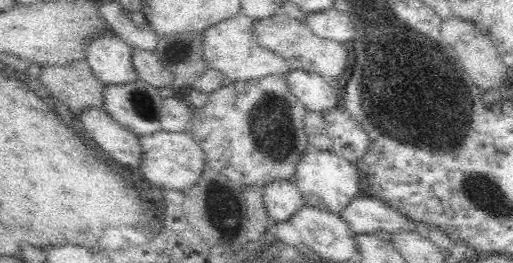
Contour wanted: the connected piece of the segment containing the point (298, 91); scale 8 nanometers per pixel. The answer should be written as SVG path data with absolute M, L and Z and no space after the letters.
M292 69L284 75L288 90L307 108L314 112L324 112L340 104L340 94L330 86L330 80L315 72Z

